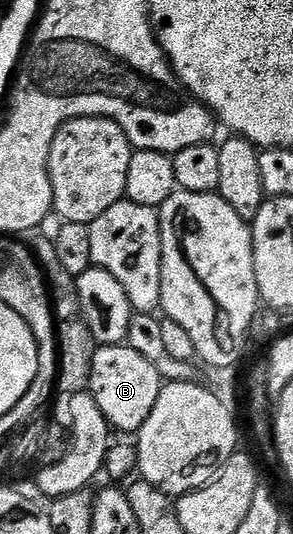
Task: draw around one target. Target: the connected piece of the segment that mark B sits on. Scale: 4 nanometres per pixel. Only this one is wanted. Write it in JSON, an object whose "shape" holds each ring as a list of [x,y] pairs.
{"shape":[[[119,345],[117,347],[99,346],[92,357],[92,377],[88,388],[90,396],[100,405],[100,413],[109,421],[115,432],[136,433],[148,421],[156,397],[160,397],[164,380],[162,374],[136,349]]]}

